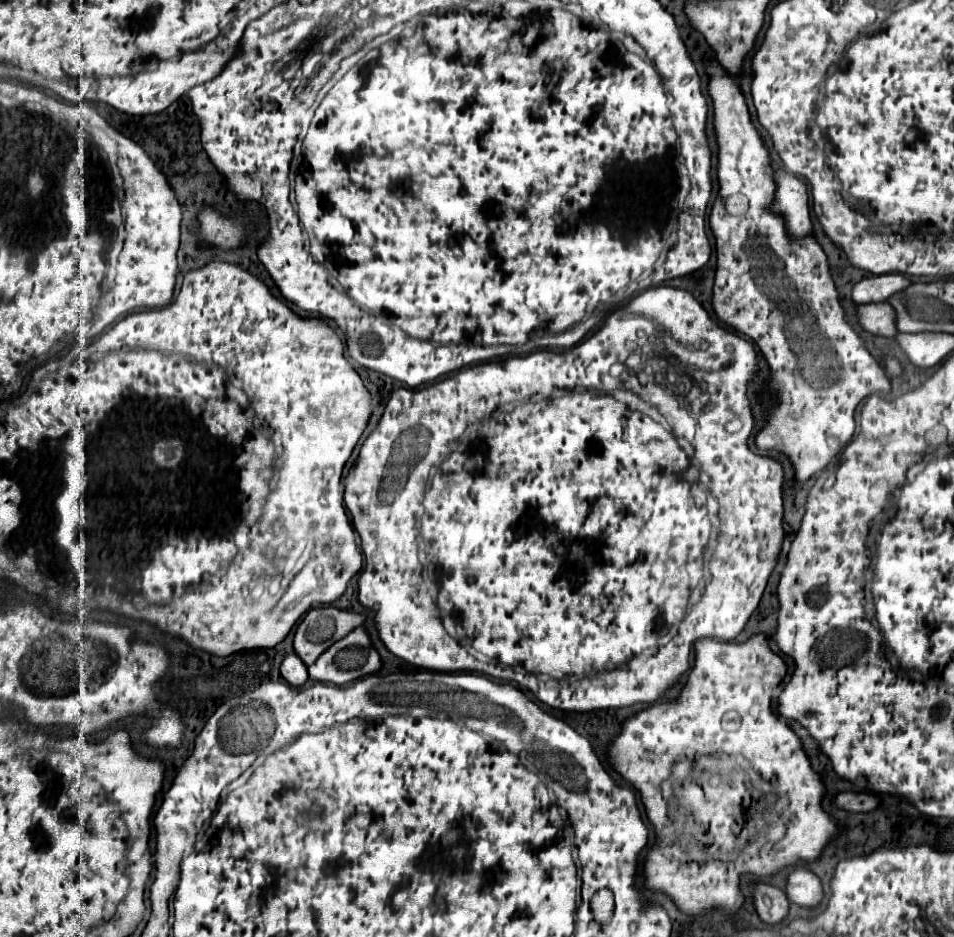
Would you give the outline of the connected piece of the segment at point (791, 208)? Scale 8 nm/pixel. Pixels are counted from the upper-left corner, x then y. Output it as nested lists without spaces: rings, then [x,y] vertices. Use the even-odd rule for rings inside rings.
[[[783,170],[775,172],[777,194],[773,202],[773,210],[783,214],[787,220],[789,234],[793,238],[811,234],[811,218],[809,218],[809,198],[805,192],[805,184]]]

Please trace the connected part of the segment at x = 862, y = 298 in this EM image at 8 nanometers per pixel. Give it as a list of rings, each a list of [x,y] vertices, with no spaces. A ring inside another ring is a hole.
[[[899,273],[870,275],[853,286],[851,298],[855,304],[885,302],[891,294],[905,290],[909,284],[911,280]]]

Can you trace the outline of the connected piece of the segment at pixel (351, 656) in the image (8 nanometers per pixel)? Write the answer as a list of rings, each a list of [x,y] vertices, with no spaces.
[[[355,628],[343,640],[337,640],[313,666],[309,666],[309,678],[315,682],[329,684],[347,684],[367,674],[373,674],[381,668],[381,658],[375,648],[371,648],[371,640],[365,628]]]

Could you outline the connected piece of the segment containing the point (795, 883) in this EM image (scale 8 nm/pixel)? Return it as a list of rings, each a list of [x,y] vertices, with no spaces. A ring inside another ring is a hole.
[[[797,866],[789,876],[787,876],[787,886],[785,886],[787,898],[799,906],[817,906],[823,898],[823,888],[821,880],[807,868]]]

